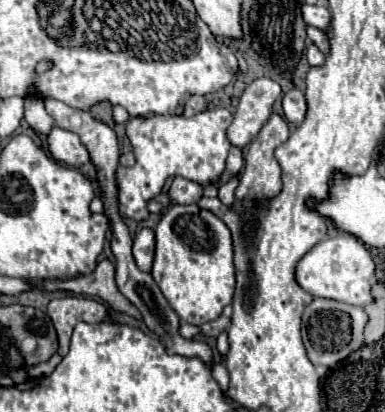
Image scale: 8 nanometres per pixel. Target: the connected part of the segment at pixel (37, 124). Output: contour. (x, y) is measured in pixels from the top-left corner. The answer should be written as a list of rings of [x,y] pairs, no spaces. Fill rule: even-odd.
[[[28,97],[24,105],[26,105],[26,115],[24,117],[26,117],[28,125],[38,133],[48,135],[52,131],[52,127],[54,127],[54,119],[46,113],[44,101],[38,99],[38,97]]]

